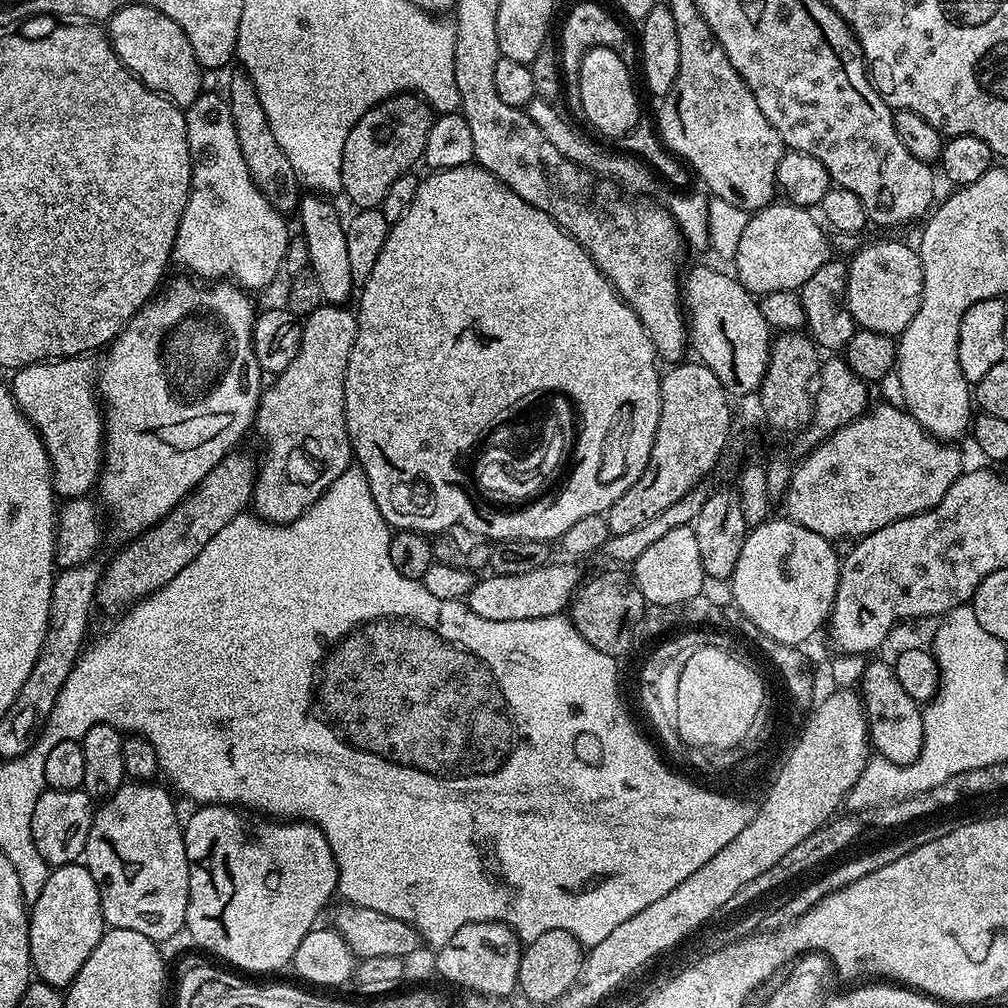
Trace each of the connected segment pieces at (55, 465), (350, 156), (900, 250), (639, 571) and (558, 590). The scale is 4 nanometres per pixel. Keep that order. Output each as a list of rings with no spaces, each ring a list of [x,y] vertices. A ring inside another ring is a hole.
[[[87,355],[69,356],[63,360],[53,360],[51,362],[41,362],[39,364],[27,364],[25,368],[19,369],[15,373],[16,381],[11,381],[10,387],[12,396],[16,400],[16,405],[20,407],[20,411],[29,420],[35,428],[36,432],[42,438],[44,448],[48,452],[48,458],[52,461],[52,487],[60,498],[84,498],[89,495],[88,491],[97,487],[100,479],[100,469],[104,458],[104,418],[102,415],[102,405],[98,399],[98,393],[94,387],[94,364],[88,361]]]
[[[397,94],[362,114],[362,118],[358,118],[350,130],[342,150],[340,187],[343,195],[348,195],[356,203],[357,209],[379,208],[392,183],[417,167],[416,160],[418,164],[424,155],[433,119],[433,109],[412,94]]]
[[[884,240],[881,244],[868,244],[863,248],[864,245],[851,257],[852,264],[847,265],[848,285],[844,298],[848,312],[860,328],[895,337],[904,332],[914,314],[918,314],[924,285],[920,253],[913,245],[911,248],[896,240]]]
[[[695,527],[675,528],[670,530],[670,534],[662,534],[662,538],[654,542],[654,546],[650,546],[636,559],[634,579],[638,590],[644,595],[649,605],[682,604],[701,595],[705,591],[706,577],[702,570],[702,558],[698,555]]]
[[[575,563],[543,564],[538,570],[530,570],[530,574],[510,574],[477,579],[472,593],[466,597],[468,609],[478,618],[490,618],[490,622],[518,622],[530,618],[546,618],[561,615],[571,605],[574,593],[581,587],[580,572]]]

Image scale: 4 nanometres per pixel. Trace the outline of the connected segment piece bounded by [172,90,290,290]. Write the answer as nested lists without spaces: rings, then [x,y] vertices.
[[[201,91],[198,99],[194,103],[187,105],[184,117],[186,118],[186,130],[188,131],[188,149],[192,155],[192,189],[188,195],[188,201],[184,207],[182,218],[180,219],[180,229],[176,235],[176,244],[172,247],[172,260],[176,262],[180,260],[182,267],[192,268],[193,274],[191,273],[191,275],[193,277],[222,275],[220,277],[231,278],[239,287],[245,290],[264,288],[275,278],[276,271],[281,271],[284,256],[287,254],[290,233],[288,234],[288,228],[284,225],[285,217],[281,213],[276,212],[274,206],[270,206],[268,199],[261,194],[258,186],[250,178],[250,170],[246,170],[246,158],[242,158],[242,146],[238,146],[238,134],[234,130],[232,111],[228,109],[227,99],[221,93],[219,96],[216,92]]]

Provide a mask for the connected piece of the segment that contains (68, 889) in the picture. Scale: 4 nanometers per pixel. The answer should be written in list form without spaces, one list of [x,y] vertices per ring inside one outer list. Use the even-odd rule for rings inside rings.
[[[80,862],[53,867],[42,894],[38,894],[30,908],[28,937],[35,975],[51,987],[67,989],[105,931],[100,891],[90,870]]]

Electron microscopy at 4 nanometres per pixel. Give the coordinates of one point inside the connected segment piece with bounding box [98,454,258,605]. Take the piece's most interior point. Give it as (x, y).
(150, 560)

